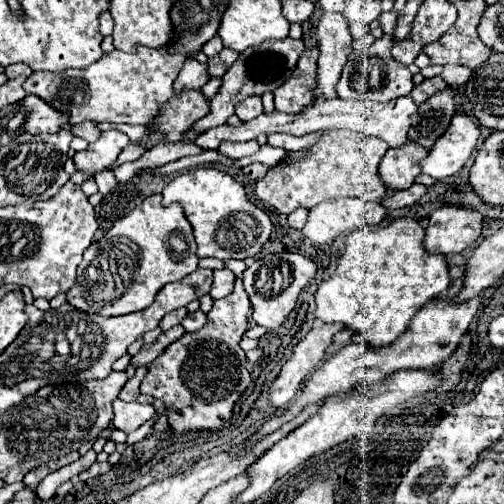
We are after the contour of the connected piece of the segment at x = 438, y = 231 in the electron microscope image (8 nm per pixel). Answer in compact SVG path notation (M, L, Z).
M444 206L432 212L426 228L424 248L428 254L460 254L482 236L484 218L478 212Z

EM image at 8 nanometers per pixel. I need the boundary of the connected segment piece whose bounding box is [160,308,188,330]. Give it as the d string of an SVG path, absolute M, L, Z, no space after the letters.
M178 308L178 310L174 310L174 312L168 312L162 320L160 320L160 328L162 330L170 330L172 326L176 326L176 324L180 324L182 322L182 318L186 316L186 308Z

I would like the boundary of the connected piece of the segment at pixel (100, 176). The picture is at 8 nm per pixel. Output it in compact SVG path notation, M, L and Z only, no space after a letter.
M106 169L96 174L94 179L98 186L98 191L103 195L106 195L108 194L108 192L111 192L118 184L114 175L114 170L110 169Z

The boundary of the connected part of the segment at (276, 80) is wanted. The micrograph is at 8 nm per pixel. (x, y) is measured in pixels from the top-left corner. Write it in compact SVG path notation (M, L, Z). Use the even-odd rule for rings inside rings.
M292 38L270 40L266 44L260 44L258 48L248 48L246 52L242 52L240 58L234 62L234 68L230 68L230 72L226 72L226 76L222 78L222 86L220 86L218 94L210 100L210 114L200 118L188 132L184 132L180 142L182 144L194 142L196 136L200 136L202 132L206 132L214 126L222 126L226 122L226 118L234 114L234 106L240 100L244 100L246 96L252 96L252 94L262 96L264 92L274 92L278 86L282 86L288 80L288 76L296 68L296 62L302 52L304 52L304 42L292 40Z

